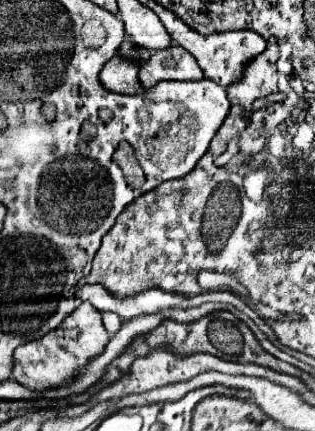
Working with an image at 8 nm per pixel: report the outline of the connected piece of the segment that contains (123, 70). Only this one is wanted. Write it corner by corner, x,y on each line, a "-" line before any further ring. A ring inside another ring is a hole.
114,56
100,72
100,80
108,90
114,90
114,92
124,92
124,94
140,92
138,70
140,70
140,64
124,64
118,56

